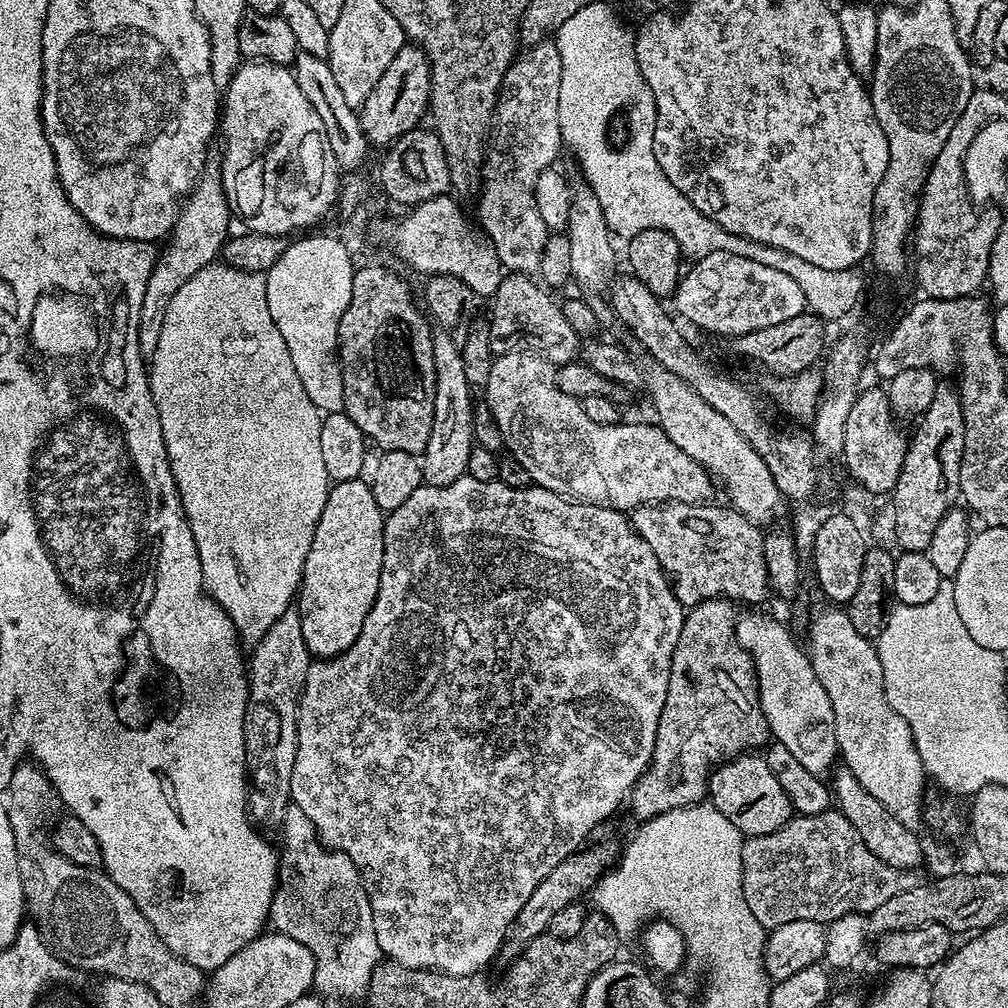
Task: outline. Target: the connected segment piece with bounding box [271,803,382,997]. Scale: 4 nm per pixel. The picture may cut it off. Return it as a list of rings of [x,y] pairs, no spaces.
[[[289,803],[284,811],[282,829],[284,841],[278,844],[278,879],[276,893],[272,895],[271,915],[276,916],[304,916],[304,933],[302,939],[306,950],[314,954],[314,962],[320,960],[320,972],[340,972],[340,980],[344,980],[344,992],[356,992],[363,997],[360,988],[367,993],[368,983],[374,970],[380,965],[382,953],[378,946],[378,934],[374,930],[374,914],[360,880],[360,872],[350,862],[344,852],[333,852],[325,848],[320,835],[314,830],[314,822],[298,810],[298,806]]]

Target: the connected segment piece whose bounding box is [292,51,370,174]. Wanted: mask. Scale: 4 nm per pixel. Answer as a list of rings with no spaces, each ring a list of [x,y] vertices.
[[[299,51],[292,69],[295,74],[295,82],[301,87],[302,94],[309,99],[311,106],[319,116],[325,119],[326,138],[330,138],[330,150],[334,150],[336,165],[340,167],[341,173],[352,174],[360,170],[360,167],[368,160],[370,145],[361,128],[359,113],[343,97],[342,90],[335,81],[334,72],[327,59]]]

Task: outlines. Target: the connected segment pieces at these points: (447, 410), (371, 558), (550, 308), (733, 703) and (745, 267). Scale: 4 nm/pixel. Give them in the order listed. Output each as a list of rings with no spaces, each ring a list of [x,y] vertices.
[[[436,330],[432,334],[434,346],[434,422],[430,426],[430,438],[426,450],[419,457],[423,483],[430,486],[450,486],[458,478],[468,475],[470,450],[474,446],[472,410],[474,389],[466,378],[466,366],[462,366],[460,344],[451,331]]]
[[[367,479],[341,480],[329,487],[314,542],[310,542],[310,554],[306,554],[298,593],[302,638],[306,638],[313,657],[342,654],[362,634],[362,622],[366,622],[378,594],[385,519]]]
[[[506,274],[502,278],[495,296],[491,297],[490,300],[490,304],[492,304],[491,327],[497,333],[525,332],[526,335],[537,336],[540,340],[556,340],[556,352],[561,356],[560,360],[564,362],[575,361],[578,356],[577,337],[570,334],[560,304],[557,301],[552,301],[543,292],[545,289],[539,283],[536,285],[532,279],[533,277],[528,274]]]
[[[728,598],[703,600],[684,613],[682,634],[670,666],[670,686],[666,690],[666,706],[658,722],[658,734],[652,761],[636,780],[630,793],[632,812],[643,822],[675,808],[701,803],[708,794],[708,778],[715,765],[760,750],[769,743],[766,714],[760,705],[760,688],[756,684],[756,667],[751,654],[736,637],[737,605]]]
[[[715,252],[706,254],[706,258],[695,261],[692,269],[685,271],[676,285],[674,301],[676,308],[696,328],[704,332],[717,332],[720,336],[735,338],[742,334],[750,334],[754,330],[766,330],[766,326],[778,326],[778,322],[786,322],[806,311],[804,295],[794,278],[782,274],[782,270],[774,270],[771,266],[762,266],[762,262],[750,262],[750,258],[738,258],[738,254]]]

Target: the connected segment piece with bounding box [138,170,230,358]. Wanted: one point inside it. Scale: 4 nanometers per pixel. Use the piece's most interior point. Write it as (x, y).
(199, 234)

